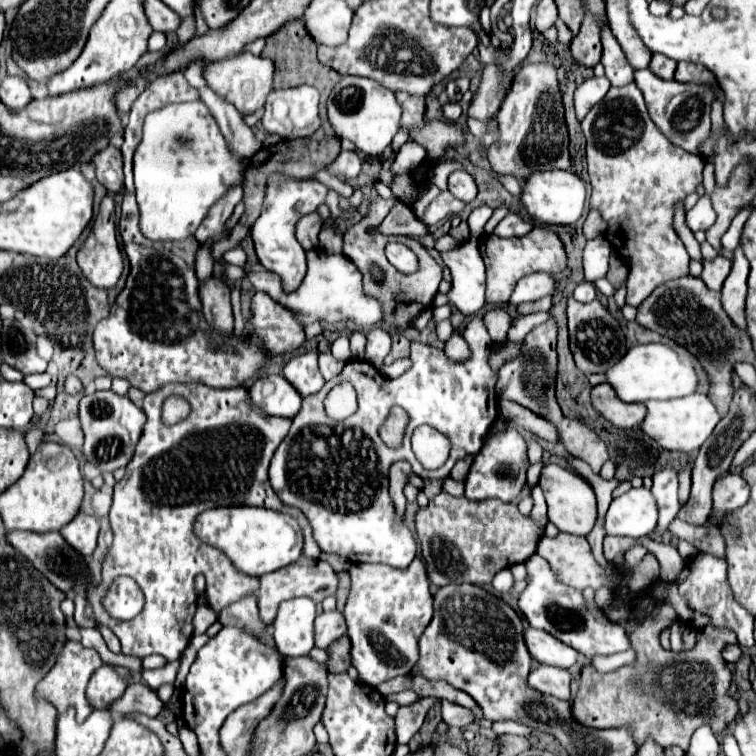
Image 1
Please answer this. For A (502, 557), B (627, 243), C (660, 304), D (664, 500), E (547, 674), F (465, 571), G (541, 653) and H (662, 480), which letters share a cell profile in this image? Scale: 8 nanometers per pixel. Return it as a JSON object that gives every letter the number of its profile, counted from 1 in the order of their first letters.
{"A":1,"B":2,"C":3,"D":4,"E":5,"F":1,"G":6,"H":4}

